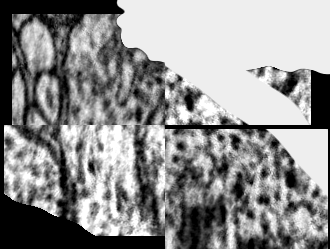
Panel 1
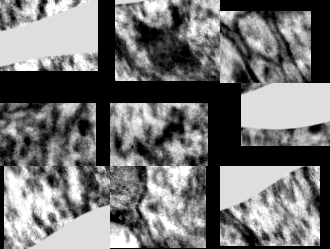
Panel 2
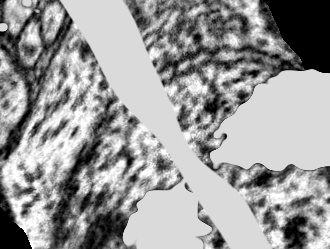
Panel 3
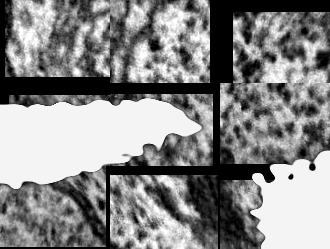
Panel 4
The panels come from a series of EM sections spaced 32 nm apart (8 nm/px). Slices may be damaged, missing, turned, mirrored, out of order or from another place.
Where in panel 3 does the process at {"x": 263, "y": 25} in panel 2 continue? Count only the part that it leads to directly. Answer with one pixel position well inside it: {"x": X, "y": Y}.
{"x": 55, "y": 15}

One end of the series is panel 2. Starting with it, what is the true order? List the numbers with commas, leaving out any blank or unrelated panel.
2, 4, 1, 3

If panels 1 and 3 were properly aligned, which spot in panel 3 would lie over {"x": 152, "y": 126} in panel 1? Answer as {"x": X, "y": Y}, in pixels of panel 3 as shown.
{"x": 117, "y": 130}

